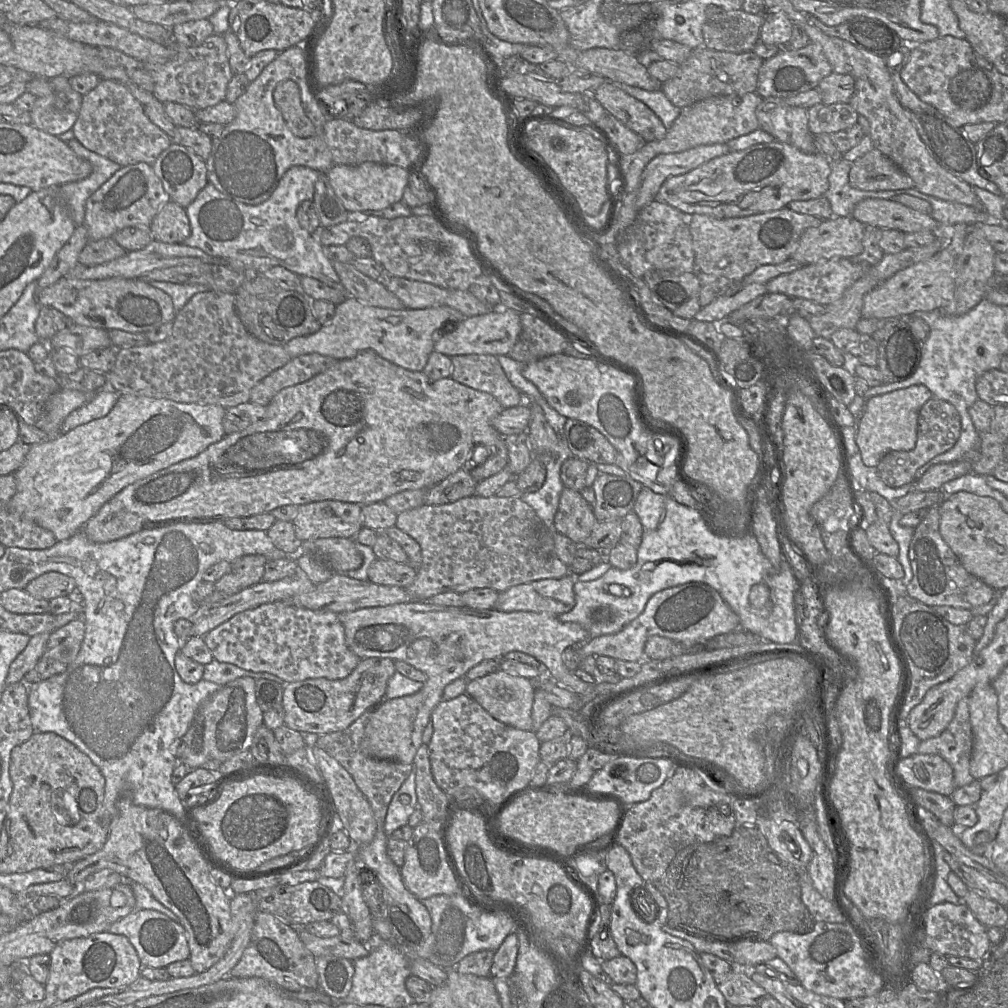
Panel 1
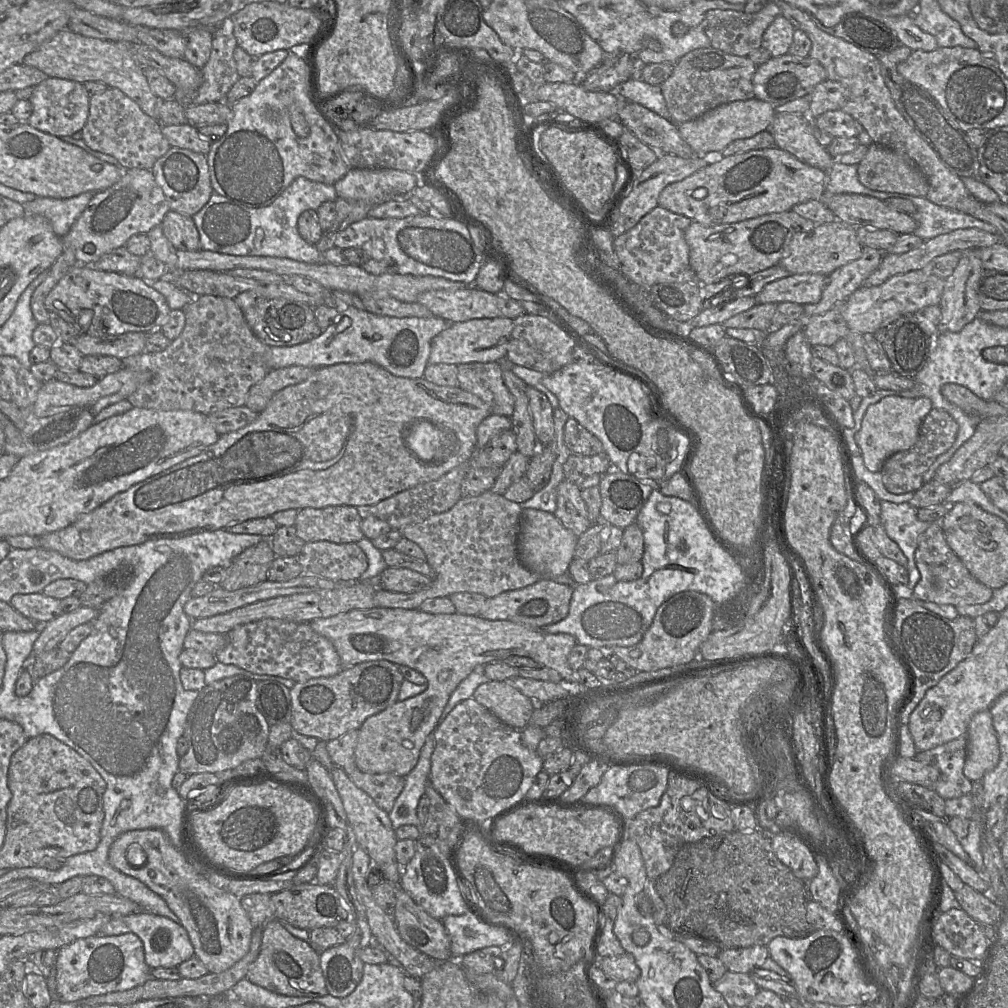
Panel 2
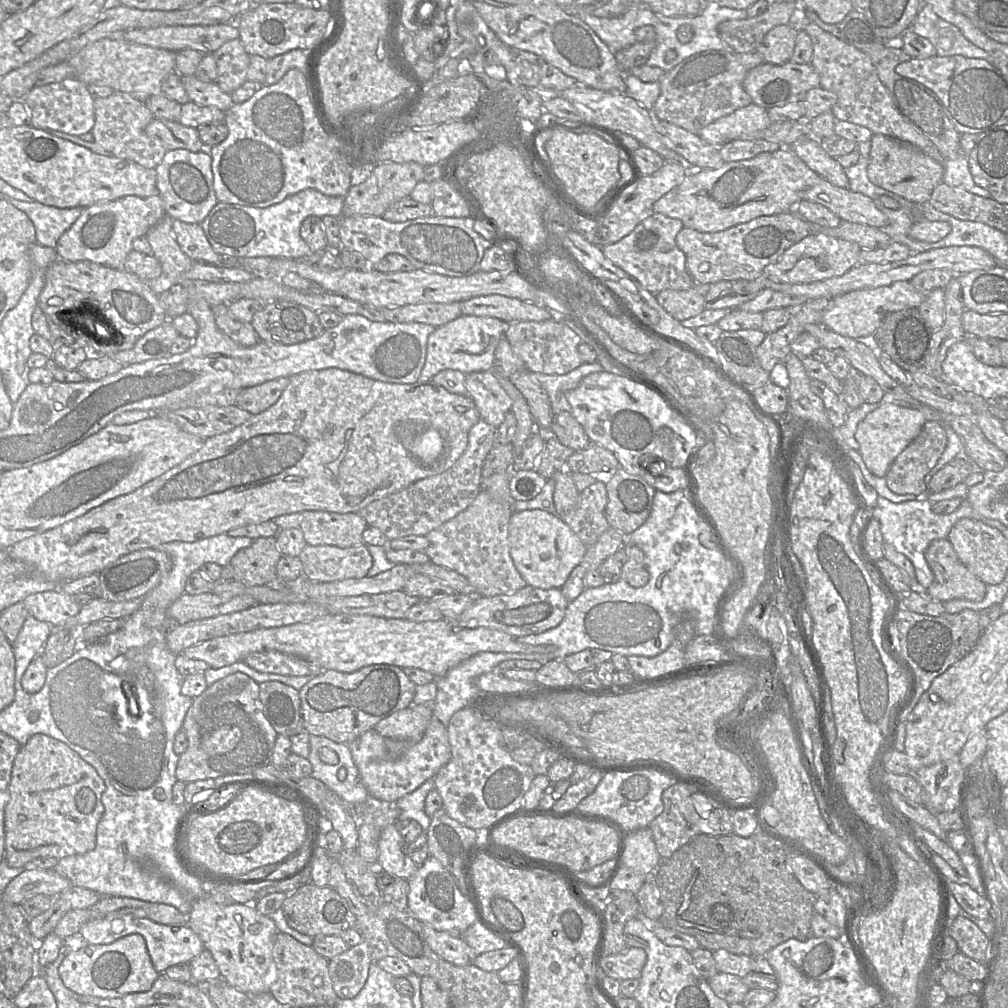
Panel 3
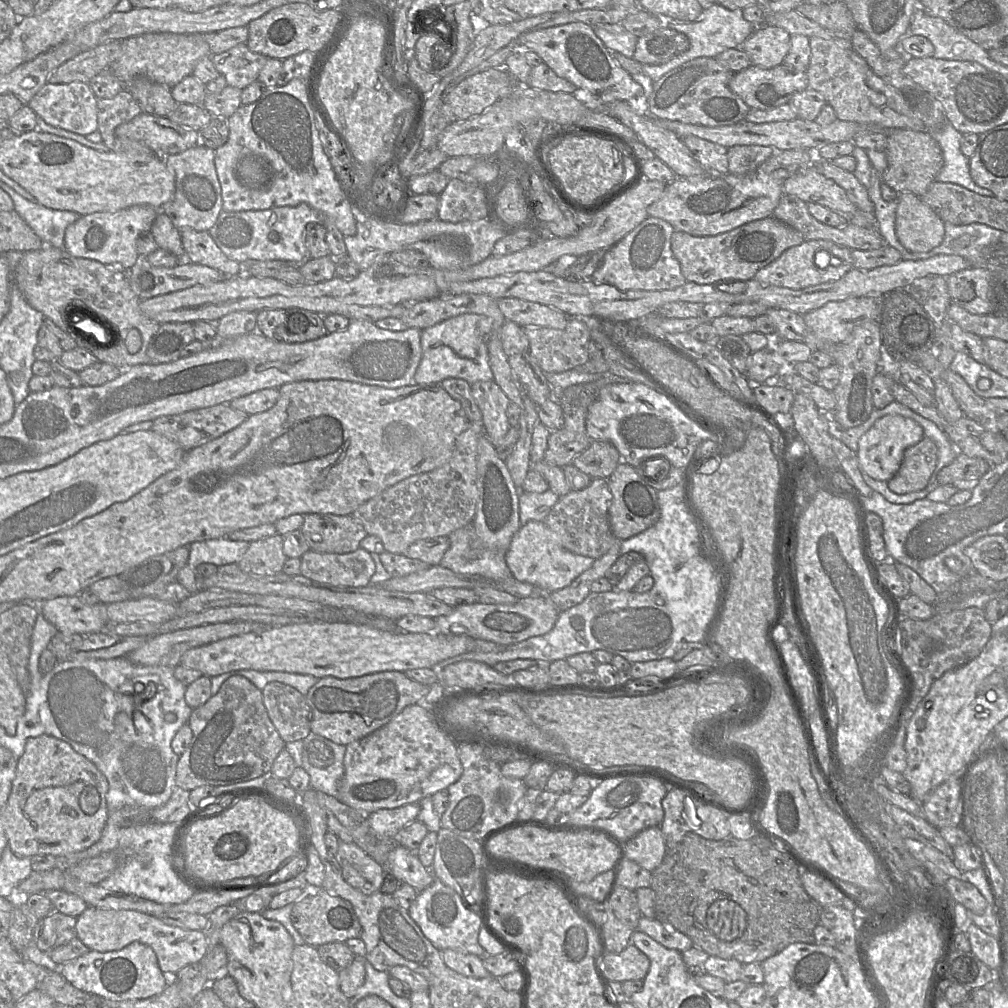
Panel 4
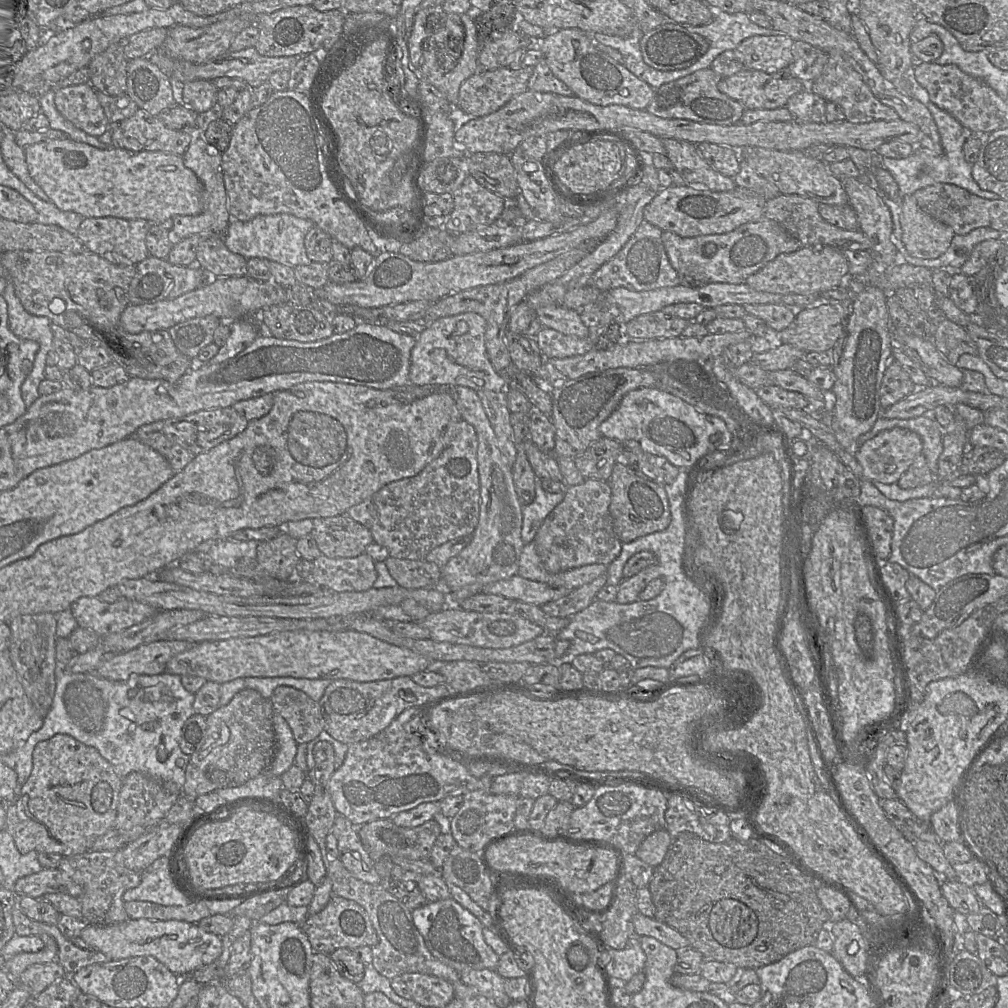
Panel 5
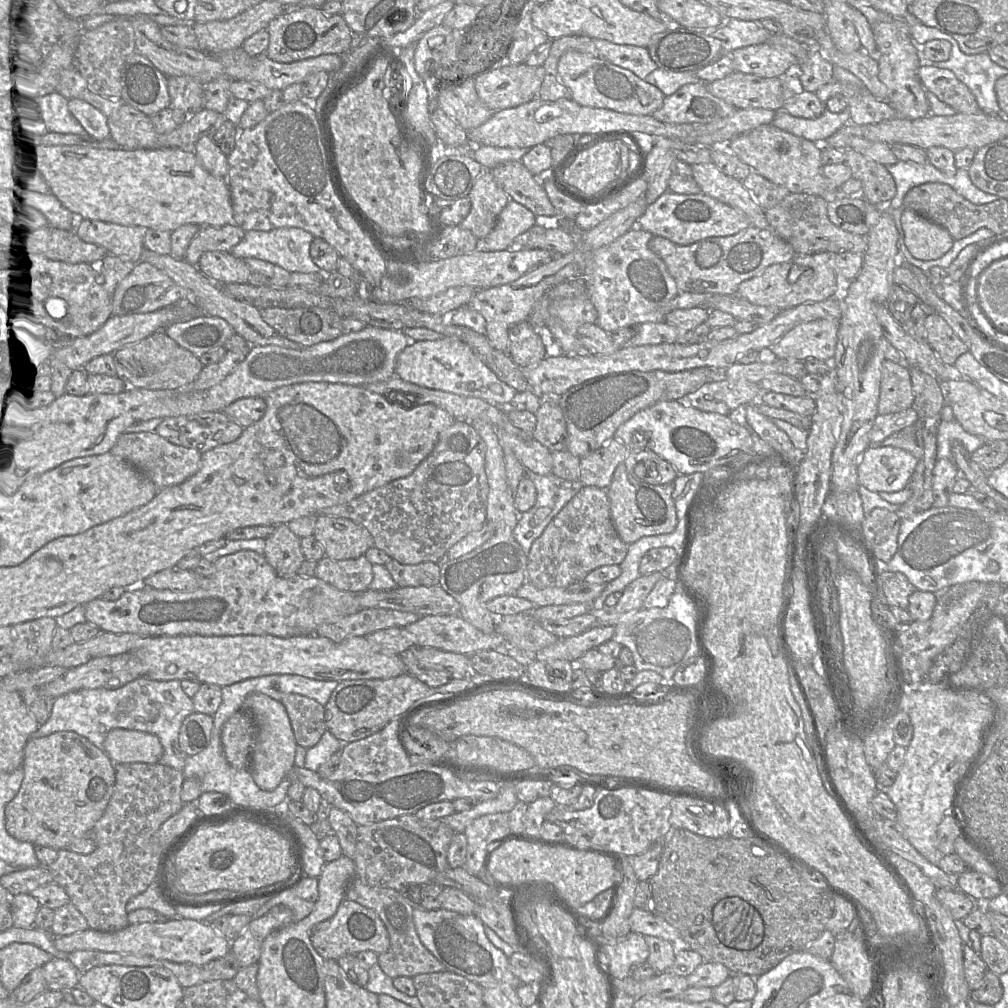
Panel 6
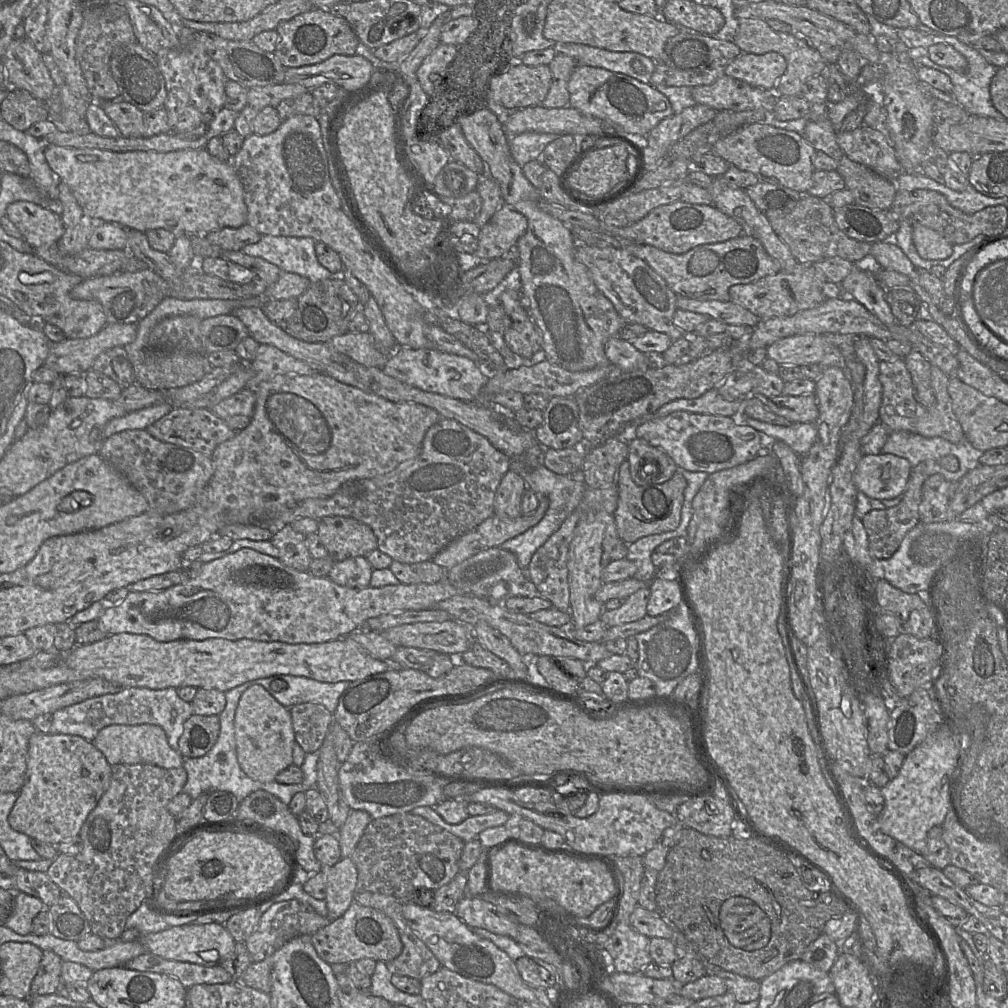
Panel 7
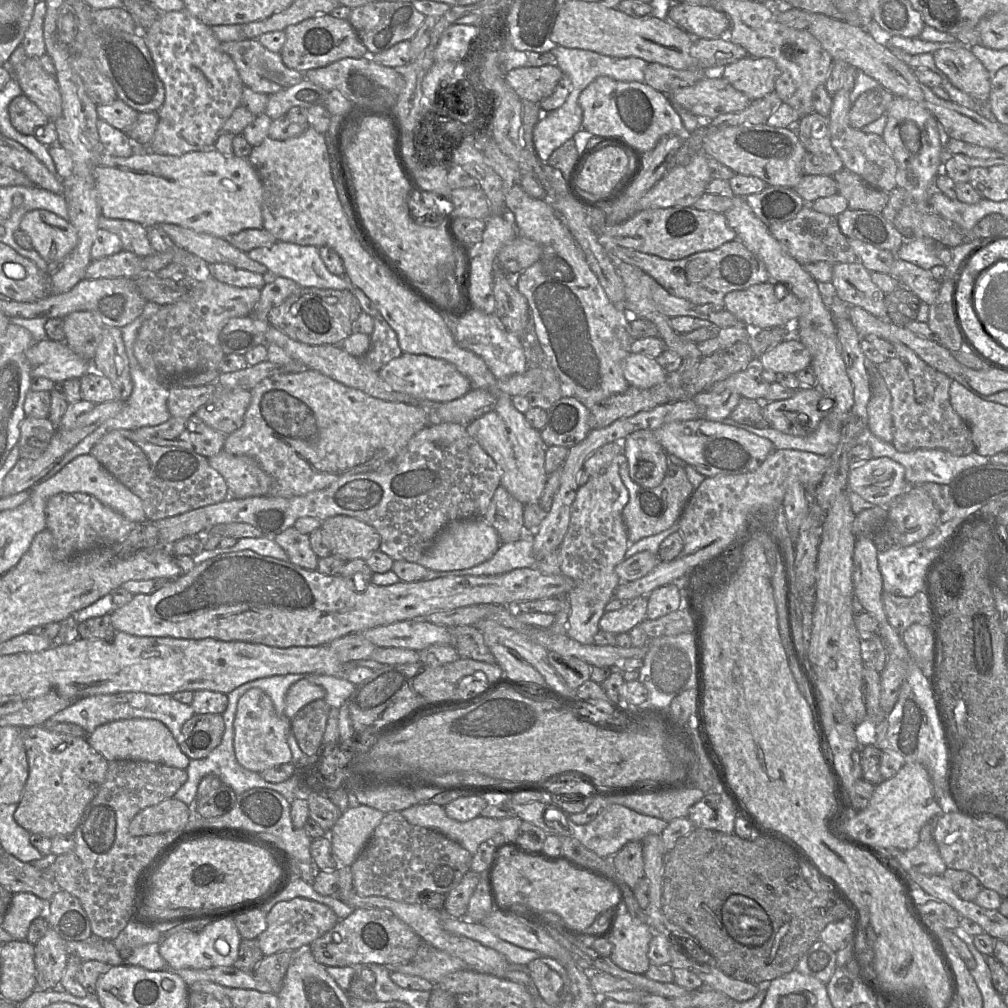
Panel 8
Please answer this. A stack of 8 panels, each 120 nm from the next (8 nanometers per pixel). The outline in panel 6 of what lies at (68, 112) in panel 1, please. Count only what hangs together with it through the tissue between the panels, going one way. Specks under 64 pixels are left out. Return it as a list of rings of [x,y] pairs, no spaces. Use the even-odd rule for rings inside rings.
[[[76,98],[68,99],[68,109],[91,138],[97,140],[110,138],[108,118],[100,110]]]

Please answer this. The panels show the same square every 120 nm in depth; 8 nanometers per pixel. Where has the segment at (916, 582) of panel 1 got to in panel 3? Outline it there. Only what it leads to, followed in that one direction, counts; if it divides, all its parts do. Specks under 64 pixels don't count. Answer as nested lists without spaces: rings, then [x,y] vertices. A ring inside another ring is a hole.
[[[933,540],[924,556],[934,575],[932,584],[926,590],[930,597],[941,602],[952,599],[983,600],[987,585],[959,560],[949,540]]]

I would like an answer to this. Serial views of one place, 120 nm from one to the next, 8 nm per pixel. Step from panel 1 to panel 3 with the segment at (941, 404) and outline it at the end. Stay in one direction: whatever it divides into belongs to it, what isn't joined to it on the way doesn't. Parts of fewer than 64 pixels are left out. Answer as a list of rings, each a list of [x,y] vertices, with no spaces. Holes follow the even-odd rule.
[[[926,421],[919,435],[895,458],[885,479],[888,488],[895,494],[911,494],[922,497],[927,492],[925,476],[937,464],[947,445],[947,435],[943,425],[936,421]]]

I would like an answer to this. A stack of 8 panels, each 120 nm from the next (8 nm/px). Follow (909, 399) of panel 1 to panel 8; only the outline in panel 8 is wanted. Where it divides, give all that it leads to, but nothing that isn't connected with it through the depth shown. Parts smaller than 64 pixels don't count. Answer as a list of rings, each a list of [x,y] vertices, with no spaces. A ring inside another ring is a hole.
[[[889,457],[872,458],[862,464],[852,467],[848,475],[847,483],[849,491],[855,492],[856,494],[860,495],[864,500],[876,506],[889,505],[895,498],[908,492],[911,487],[913,487],[913,485],[915,484],[908,484],[906,482],[904,467],[900,463],[894,461]]]

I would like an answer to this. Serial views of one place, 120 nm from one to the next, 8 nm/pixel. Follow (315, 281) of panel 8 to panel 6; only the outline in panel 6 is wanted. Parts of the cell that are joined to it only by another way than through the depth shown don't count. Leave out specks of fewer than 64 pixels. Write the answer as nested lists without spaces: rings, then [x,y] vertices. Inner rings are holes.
[[[297,227],[275,228],[269,231],[250,230],[245,232],[244,238],[231,249],[231,254],[240,259],[256,258],[276,264],[290,273],[321,273],[326,271],[317,266],[310,255],[310,245],[314,239],[310,232]]]

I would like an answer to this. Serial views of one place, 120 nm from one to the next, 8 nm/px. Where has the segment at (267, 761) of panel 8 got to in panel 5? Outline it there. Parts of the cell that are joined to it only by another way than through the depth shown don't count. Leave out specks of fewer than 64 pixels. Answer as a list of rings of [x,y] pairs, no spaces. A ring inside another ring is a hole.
[[[273,713],[273,730],[275,733],[275,756],[270,765],[270,772],[280,777],[293,764],[297,743],[286,720],[278,713]]]

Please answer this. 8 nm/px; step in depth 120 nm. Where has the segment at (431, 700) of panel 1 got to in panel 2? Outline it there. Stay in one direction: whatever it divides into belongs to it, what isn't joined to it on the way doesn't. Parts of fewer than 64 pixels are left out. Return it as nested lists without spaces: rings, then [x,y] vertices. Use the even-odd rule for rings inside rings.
[[[380,608],[351,610],[335,616],[315,619],[310,627],[327,638],[335,647],[342,667],[356,664],[388,660],[396,665],[405,665],[422,673],[427,679],[427,689],[422,693],[398,700],[383,711],[368,717],[359,728],[358,743],[355,748],[355,762],[360,770],[367,773],[392,773],[402,777],[415,767],[427,736],[439,724],[442,712],[453,691],[478,665],[501,661],[509,656],[530,657],[541,665],[556,670],[565,682],[579,682],[577,673],[568,664],[568,656],[577,644],[570,634],[549,634],[542,629],[532,628],[508,620],[488,620],[479,615],[430,614],[420,609]]]

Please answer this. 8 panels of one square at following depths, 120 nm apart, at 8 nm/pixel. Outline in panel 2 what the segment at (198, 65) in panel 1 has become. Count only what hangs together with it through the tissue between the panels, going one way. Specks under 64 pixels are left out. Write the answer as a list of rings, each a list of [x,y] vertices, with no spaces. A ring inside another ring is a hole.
[[[220,27],[213,31],[211,53],[207,63],[200,69],[202,83],[197,90],[176,89],[174,100],[184,108],[210,102],[225,102],[225,97],[234,83],[240,78],[233,58],[234,49],[238,46],[233,35],[220,34]]]

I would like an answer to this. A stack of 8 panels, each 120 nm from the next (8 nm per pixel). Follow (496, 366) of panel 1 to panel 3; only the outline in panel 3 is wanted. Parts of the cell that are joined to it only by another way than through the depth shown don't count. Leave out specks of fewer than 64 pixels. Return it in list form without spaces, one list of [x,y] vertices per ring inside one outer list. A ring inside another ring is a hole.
[[[495,370],[465,374],[465,387],[479,411],[480,419],[498,428],[511,411],[512,400],[497,380]]]

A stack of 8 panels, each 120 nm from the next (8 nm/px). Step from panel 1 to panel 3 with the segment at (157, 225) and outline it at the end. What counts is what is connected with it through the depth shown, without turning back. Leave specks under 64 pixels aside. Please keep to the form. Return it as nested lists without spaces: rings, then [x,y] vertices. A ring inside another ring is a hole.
[[[173,220],[172,229],[178,245],[191,260],[222,265],[223,257],[213,250],[200,224]]]

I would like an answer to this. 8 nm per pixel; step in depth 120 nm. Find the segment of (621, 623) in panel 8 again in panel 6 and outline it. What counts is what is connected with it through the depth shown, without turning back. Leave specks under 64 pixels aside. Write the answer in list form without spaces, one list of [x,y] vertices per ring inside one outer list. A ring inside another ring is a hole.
[[[668,570],[658,571],[649,575],[642,575],[625,587],[621,598],[615,606],[617,613],[643,608],[644,601],[655,584],[662,578],[667,578]]]

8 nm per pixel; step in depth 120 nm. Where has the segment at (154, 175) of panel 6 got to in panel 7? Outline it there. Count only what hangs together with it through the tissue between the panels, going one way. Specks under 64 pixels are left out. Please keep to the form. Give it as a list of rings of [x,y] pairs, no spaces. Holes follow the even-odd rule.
[[[47,143],[44,154],[52,171],[69,186],[83,211],[96,222],[115,223],[144,233],[161,228],[187,235],[205,235],[223,228],[239,228],[247,223],[243,186],[233,165],[212,156],[206,148],[115,152]]]

